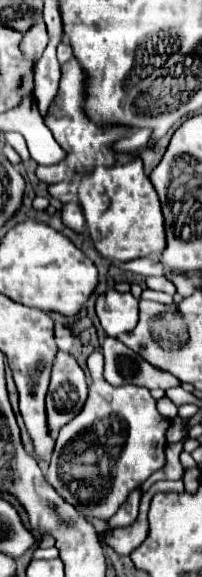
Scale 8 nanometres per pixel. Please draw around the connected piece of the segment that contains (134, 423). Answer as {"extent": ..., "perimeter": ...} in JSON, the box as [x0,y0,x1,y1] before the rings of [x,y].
{"extent":[47,352,171,520],"perimeter":[[[93,352],[87,358],[87,368],[93,380],[89,386],[89,398],[83,410],[77,414],[77,418],[73,418],[67,426],[63,426],[63,430],[59,430],[59,438],[55,442],[55,450],[49,462],[47,482],[55,488],[55,492],[63,500],[75,506],[83,518],[109,520],[133,490],[137,490],[153,472],[165,466],[165,446],[167,446],[165,434],[171,422],[157,412],[155,400],[147,388],[131,386],[131,384],[117,386],[117,388],[111,386],[103,378],[101,352]]]}

